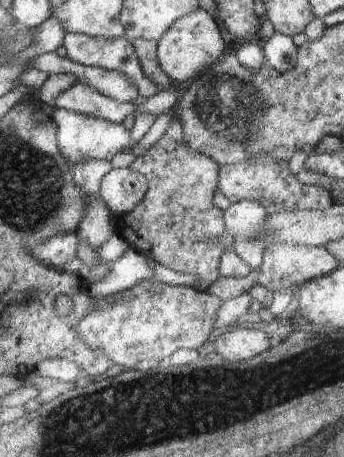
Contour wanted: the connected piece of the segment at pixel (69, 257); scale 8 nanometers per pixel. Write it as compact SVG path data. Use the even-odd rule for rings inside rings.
M68 233L51 238L47 243L33 247L31 251L42 262L52 267L64 267L78 257L79 243L78 234Z

